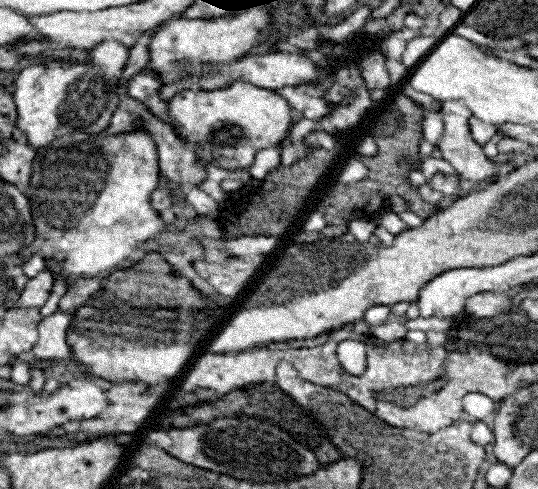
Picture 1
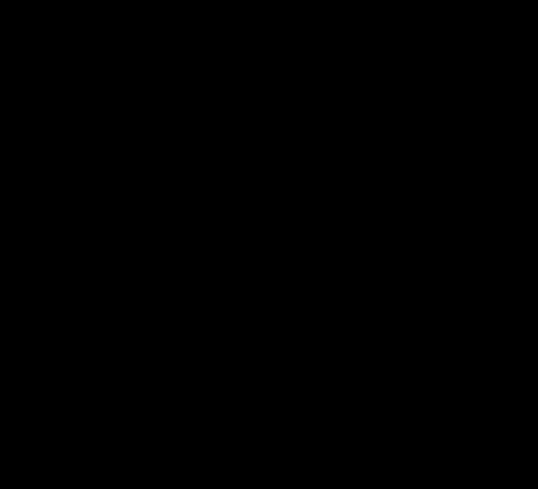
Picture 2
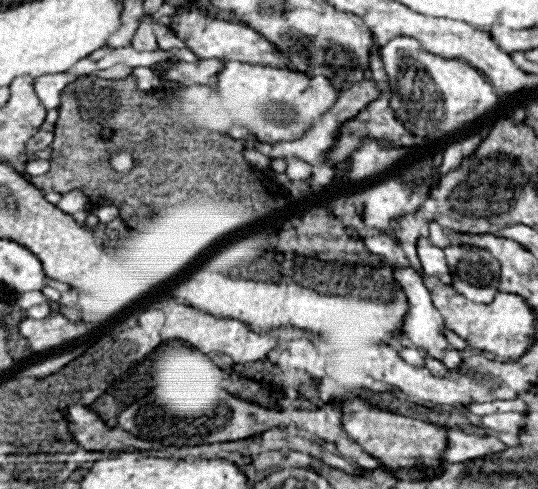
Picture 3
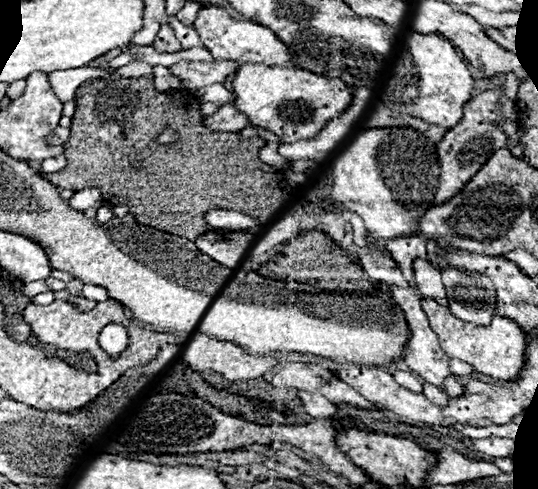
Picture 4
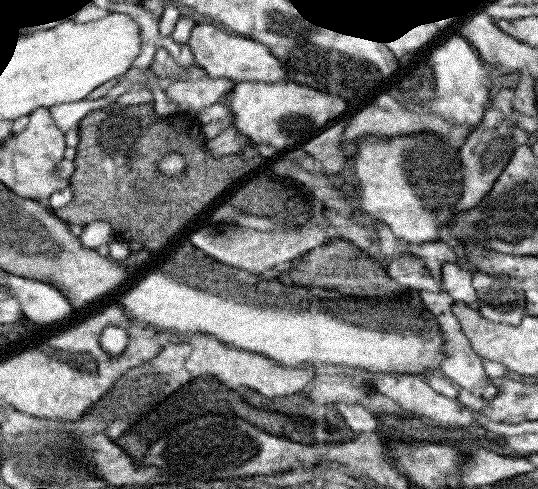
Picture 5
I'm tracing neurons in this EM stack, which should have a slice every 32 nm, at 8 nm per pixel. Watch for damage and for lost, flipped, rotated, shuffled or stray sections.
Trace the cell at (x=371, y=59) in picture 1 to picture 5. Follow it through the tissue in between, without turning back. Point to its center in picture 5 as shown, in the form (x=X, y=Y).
(x=163, y=66)

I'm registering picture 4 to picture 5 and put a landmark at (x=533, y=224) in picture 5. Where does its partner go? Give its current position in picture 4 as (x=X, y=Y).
(x=506, y=226)

